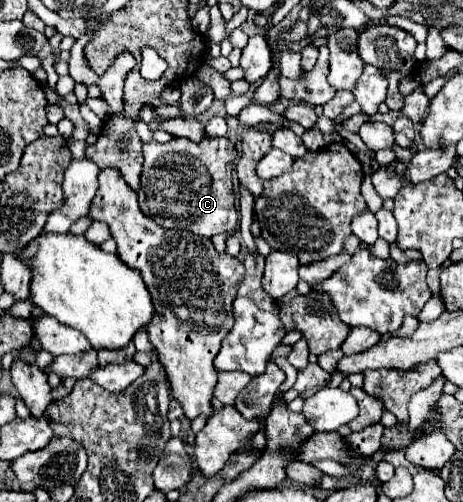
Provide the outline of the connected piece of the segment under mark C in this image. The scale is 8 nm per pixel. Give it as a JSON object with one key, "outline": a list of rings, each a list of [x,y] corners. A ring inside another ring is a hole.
{"outline":[[[173,138],[165,144],[143,146],[143,174],[139,188],[139,206],[163,228],[193,224],[193,232],[205,238],[223,234],[233,236],[239,226],[235,208],[235,192],[231,168],[237,158],[235,144],[227,138],[209,138],[191,142],[189,138]]]}

